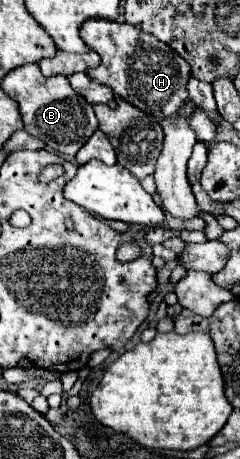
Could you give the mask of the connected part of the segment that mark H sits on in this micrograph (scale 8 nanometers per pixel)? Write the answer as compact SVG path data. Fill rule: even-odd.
M87 20L81 26L81 38L101 56L101 64L93 70L87 70L87 76L99 84L109 86L119 98L133 104L135 108L163 120L165 116L173 116L173 112L177 112L177 108L189 100L189 64L167 44L161 44L157 38L141 32L141 28L127 22L119 24L109 20Z

